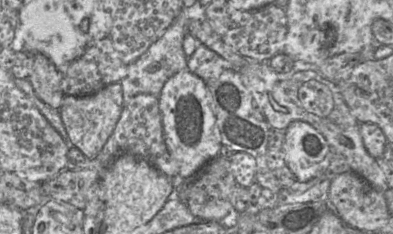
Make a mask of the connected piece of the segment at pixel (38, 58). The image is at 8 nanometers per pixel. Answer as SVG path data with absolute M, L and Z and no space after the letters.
M44 54L31 56L29 81L37 96L54 109L60 109L66 94L62 90L62 74Z

